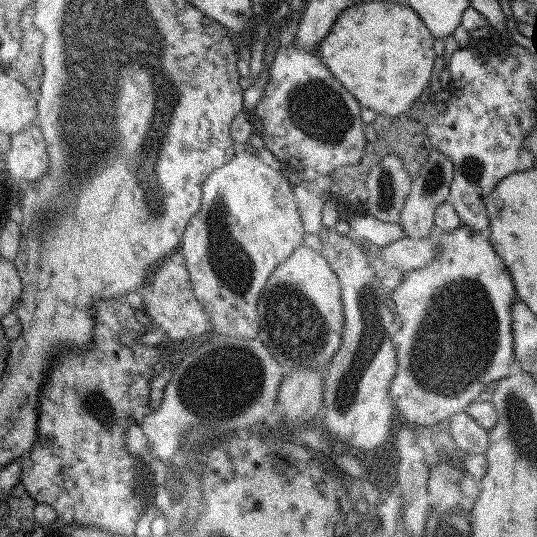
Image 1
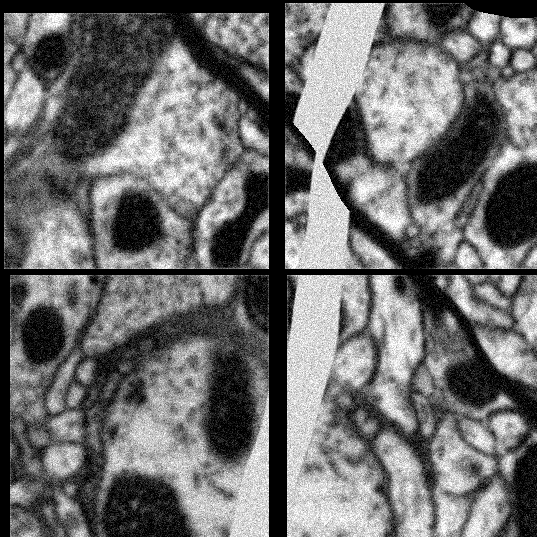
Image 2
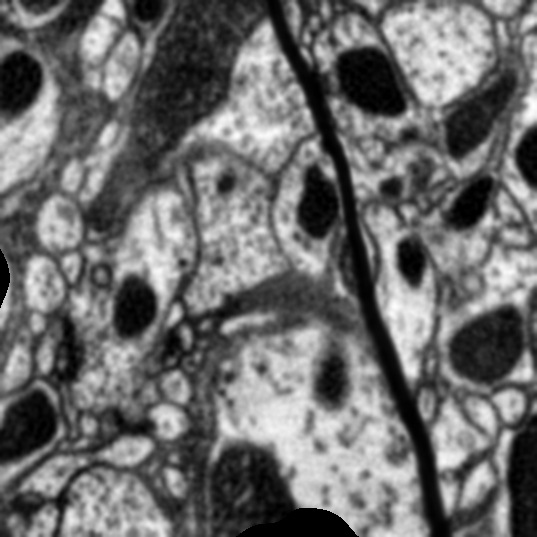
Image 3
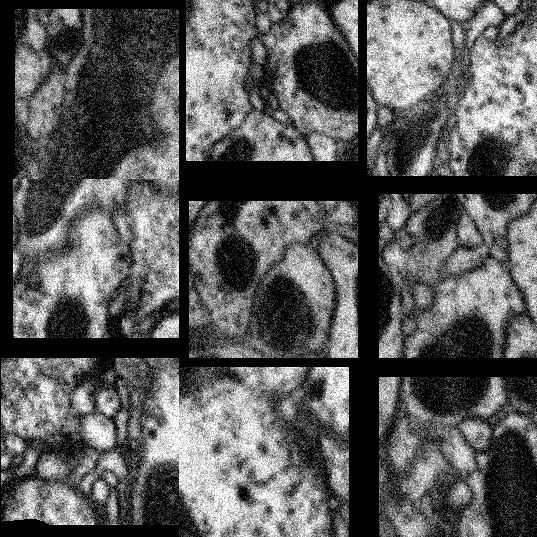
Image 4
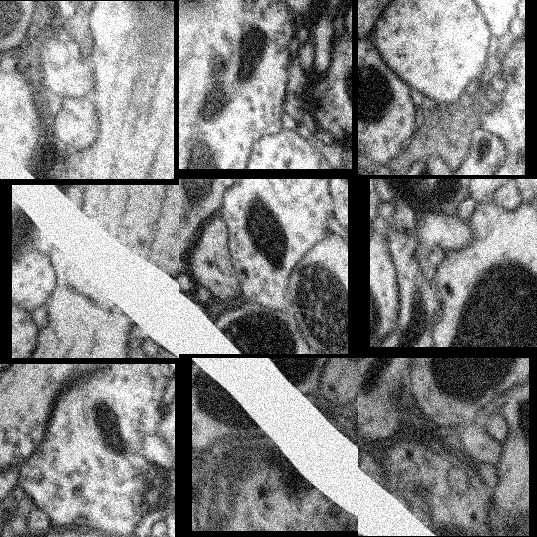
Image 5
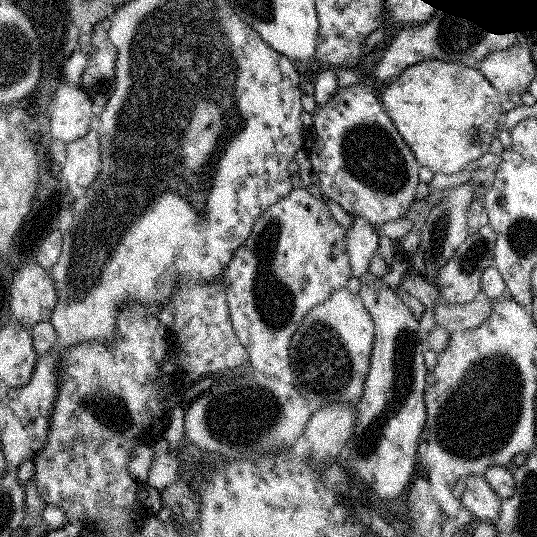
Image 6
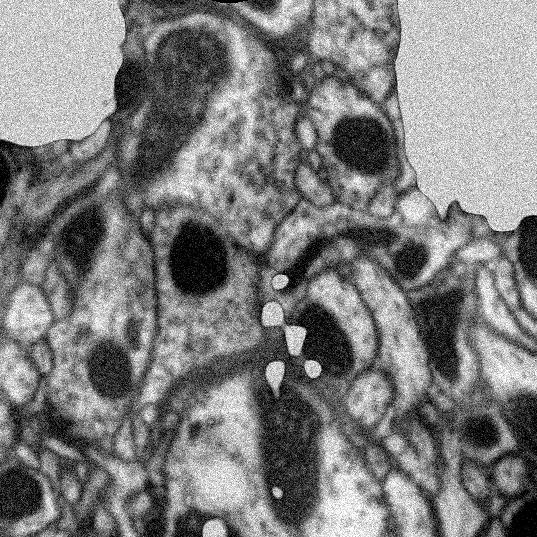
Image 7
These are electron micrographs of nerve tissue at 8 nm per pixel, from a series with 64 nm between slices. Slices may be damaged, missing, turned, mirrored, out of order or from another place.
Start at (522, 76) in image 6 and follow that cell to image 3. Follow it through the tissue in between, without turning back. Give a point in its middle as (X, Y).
(501, 3)

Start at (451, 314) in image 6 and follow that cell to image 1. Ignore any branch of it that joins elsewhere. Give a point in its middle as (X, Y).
(407, 255)

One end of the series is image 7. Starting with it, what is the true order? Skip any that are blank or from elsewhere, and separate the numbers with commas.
7, 2, 3, 4, 6, 1, 5

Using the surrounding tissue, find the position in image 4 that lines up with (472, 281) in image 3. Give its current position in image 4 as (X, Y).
(433, 304)

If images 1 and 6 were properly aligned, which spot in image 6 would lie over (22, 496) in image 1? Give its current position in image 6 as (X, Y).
(31, 503)

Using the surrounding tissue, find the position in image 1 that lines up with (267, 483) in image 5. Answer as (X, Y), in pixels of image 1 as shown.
(252, 477)

